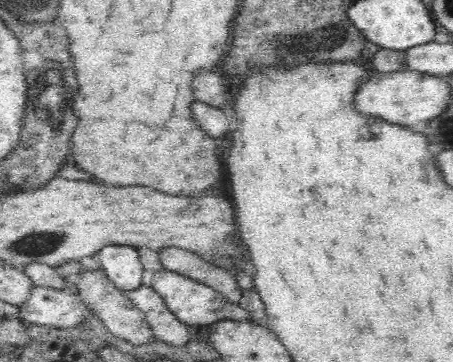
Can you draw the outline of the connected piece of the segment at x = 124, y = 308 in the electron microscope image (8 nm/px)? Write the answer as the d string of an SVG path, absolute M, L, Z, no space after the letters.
M102 269L84 270L81 274L81 280L77 284L76 294L82 299L82 302L88 307L91 314L97 315L107 330L119 338L128 340L131 344L141 346L147 342L154 342L151 327L146 321L145 315L135 304L128 299L124 291L117 288L109 276Z

